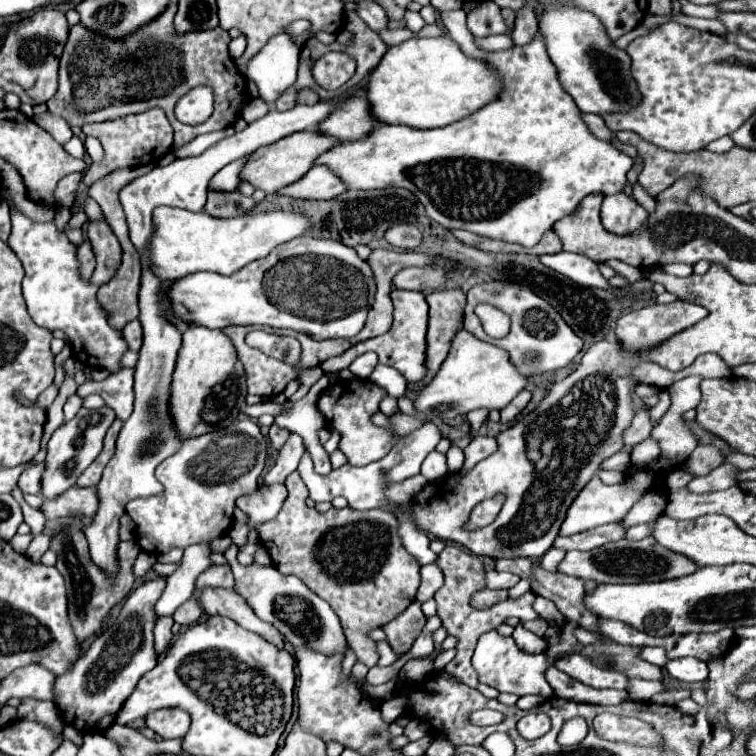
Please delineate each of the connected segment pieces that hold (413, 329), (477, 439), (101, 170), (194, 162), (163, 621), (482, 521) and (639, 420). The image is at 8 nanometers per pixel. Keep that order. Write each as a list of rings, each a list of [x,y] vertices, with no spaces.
[[[392,290],[392,302],[394,302],[394,324],[392,328],[384,334],[384,336],[376,336],[370,340],[364,340],[352,348],[348,348],[344,354],[324,362],[320,368],[328,374],[328,372],[340,372],[344,368],[348,368],[352,364],[354,358],[358,358],[360,354],[372,350],[378,354],[380,364],[392,366],[396,368],[408,382],[418,382],[426,376],[428,368],[426,368],[426,326],[428,326],[428,304],[424,300],[424,294],[420,292],[410,292],[410,290]]]
[[[474,436],[472,442],[464,448],[466,462],[464,462],[464,466],[462,466],[462,470],[458,474],[472,468],[472,464],[488,458],[492,452],[496,452],[496,440],[494,438],[490,438],[490,436]]]
[[[152,108],[140,114],[128,114],[120,116],[114,120],[106,122],[96,122],[96,124],[86,124],[82,126],[82,132],[86,136],[94,136],[100,140],[104,148],[104,158],[100,162],[92,162],[82,176],[84,186],[92,186],[94,182],[106,178],[108,174],[122,170],[122,168],[136,168],[136,166],[148,166],[148,164],[158,164],[158,160],[170,152],[174,146],[174,132],[172,126],[164,114],[162,108]]]
[[[318,102],[314,106],[296,106],[292,110],[286,112],[278,112],[278,110],[270,110],[264,118],[248,124],[248,128],[244,128],[242,132],[236,132],[234,136],[228,136],[224,140],[220,140],[218,144],[210,146],[208,150],[204,150],[200,156],[194,158],[182,158],[182,160],[174,160],[168,166],[156,166],[152,172],[128,182],[122,190],[120,190],[120,204],[124,208],[126,220],[128,220],[128,228],[130,228],[130,240],[132,244],[140,250],[142,260],[146,258],[146,242],[152,236],[152,210],[160,204],[166,206],[174,206],[174,208],[184,208],[190,212],[200,212],[206,204],[206,194],[208,194],[208,182],[212,180],[212,176],[224,168],[226,164],[240,160],[244,156],[250,156],[254,150],[258,150],[260,146],[268,146],[274,144],[276,140],[294,134],[294,132],[302,132],[302,130],[312,130],[316,128],[328,114],[330,110],[336,106],[336,102]]]
[[[160,616],[158,622],[156,622],[156,628],[154,628],[154,644],[156,644],[156,652],[158,654],[162,654],[168,648],[170,640],[172,640],[172,632],[170,632],[172,624],[174,624],[172,616]]]
[[[498,496],[498,498],[492,498],[492,500],[484,500],[482,504],[478,504],[466,524],[466,528],[482,528],[482,526],[488,526],[496,514],[500,512],[502,508],[502,502],[504,502],[504,496]]]
[[[646,410],[636,412],[630,428],[624,430],[624,446],[636,446],[638,442],[646,440],[652,432],[652,422],[650,422],[650,414]]]

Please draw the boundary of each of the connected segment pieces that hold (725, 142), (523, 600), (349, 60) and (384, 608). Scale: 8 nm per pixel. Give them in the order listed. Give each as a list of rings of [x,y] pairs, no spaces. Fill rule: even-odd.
[[[724,136],[724,138],[714,140],[712,144],[708,144],[708,150],[710,150],[710,152],[716,152],[716,154],[722,154],[722,152],[728,152],[732,146],[734,146],[734,144],[732,144],[732,138],[730,138],[730,136]]]
[[[446,546],[440,554],[438,554],[438,562],[436,562],[442,572],[444,572],[444,586],[434,594],[434,600],[438,604],[438,616],[442,620],[442,626],[448,630],[448,634],[458,638],[458,646],[456,646],[456,658],[446,664],[446,670],[450,674],[454,674],[460,682],[464,682],[470,688],[478,686],[478,676],[470,664],[476,640],[480,634],[494,630],[498,624],[502,624],[506,618],[516,616],[520,622],[528,622],[528,620],[536,620],[540,618],[534,610],[532,610],[532,600],[534,594],[526,592],[524,596],[520,596],[518,600],[504,600],[488,610],[476,610],[470,606],[470,596],[478,590],[484,588],[484,564],[480,562],[478,556],[464,552],[464,548],[460,546]]]
[[[326,52],[312,66],[312,76],[324,90],[336,90],[352,78],[356,72],[356,60],[346,52]]]
[[[300,472],[288,476],[288,490],[288,498],[278,516],[256,528],[260,544],[270,550],[274,566],[282,574],[298,576],[332,606],[342,622],[350,648],[362,664],[372,668],[376,664],[376,644],[366,632],[388,624],[388,620],[408,608],[420,586],[420,566],[416,568],[416,560],[404,550],[398,536],[396,514],[378,508],[332,508],[322,514],[316,508],[308,508],[308,488]]]

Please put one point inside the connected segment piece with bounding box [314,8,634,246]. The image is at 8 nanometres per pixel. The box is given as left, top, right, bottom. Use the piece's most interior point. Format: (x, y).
(509, 171)

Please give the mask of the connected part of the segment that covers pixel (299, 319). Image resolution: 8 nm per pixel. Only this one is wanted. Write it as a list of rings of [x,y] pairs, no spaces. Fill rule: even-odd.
[[[298,236],[230,276],[214,272],[186,274],[172,282],[166,290],[166,298],[174,314],[186,324],[212,330],[234,324],[266,324],[272,328],[292,328],[314,340],[328,340],[348,338],[360,332],[374,292],[376,284],[372,272],[352,248],[336,240]]]

